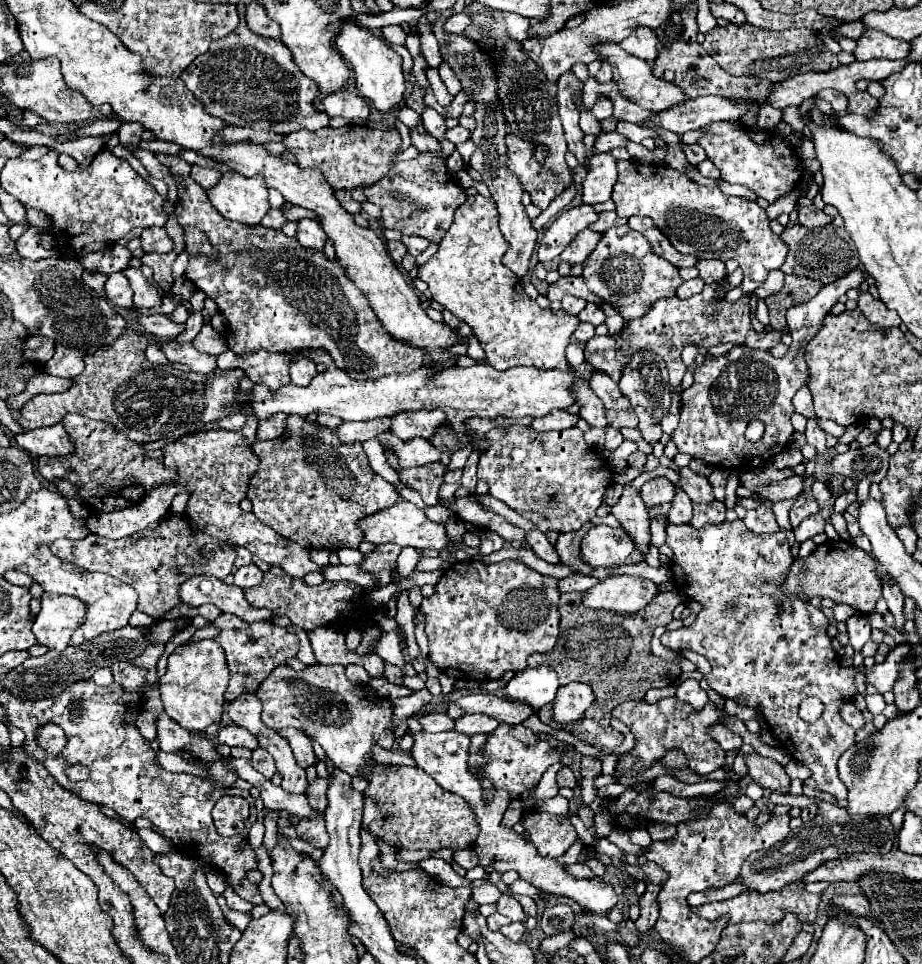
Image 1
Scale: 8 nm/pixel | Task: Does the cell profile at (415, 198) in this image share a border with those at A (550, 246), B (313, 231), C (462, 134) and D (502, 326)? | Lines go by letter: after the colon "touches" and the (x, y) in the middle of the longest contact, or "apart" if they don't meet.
A: apart
B: apart
C: touches (449, 141)
D: touches (453, 219)

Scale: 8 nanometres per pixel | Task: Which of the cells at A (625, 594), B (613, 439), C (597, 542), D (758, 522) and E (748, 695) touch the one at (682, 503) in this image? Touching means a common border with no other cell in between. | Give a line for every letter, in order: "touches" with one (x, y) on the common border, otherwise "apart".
A: apart
B: apart
C: apart
D: apart
E: touches (679, 523)

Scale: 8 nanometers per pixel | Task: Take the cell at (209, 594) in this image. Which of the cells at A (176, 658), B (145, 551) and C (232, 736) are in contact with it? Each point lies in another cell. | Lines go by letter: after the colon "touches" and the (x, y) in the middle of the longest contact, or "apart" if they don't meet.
A: apart
B: touches (197, 575)
C: apart

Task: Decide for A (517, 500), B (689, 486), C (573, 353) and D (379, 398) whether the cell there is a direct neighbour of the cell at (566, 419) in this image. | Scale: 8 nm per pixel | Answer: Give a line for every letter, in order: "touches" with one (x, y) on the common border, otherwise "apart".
A: touches (550, 431)
B: apart
C: apart
D: touches (550, 411)

